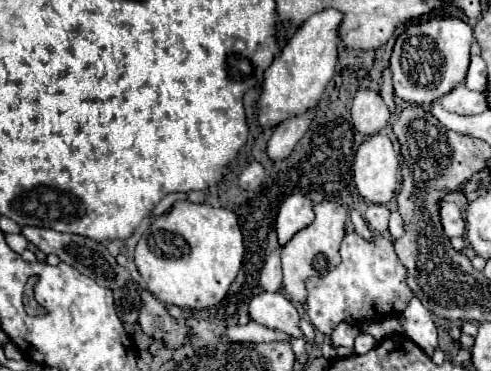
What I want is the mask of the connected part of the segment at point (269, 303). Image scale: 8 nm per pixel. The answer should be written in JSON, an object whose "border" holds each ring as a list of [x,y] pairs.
{"border":[[[259,292],[253,296],[249,302],[249,316],[261,326],[287,332],[287,336],[293,338],[303,338],[299,330],[299,314],[291,300],[281,292]]]}

